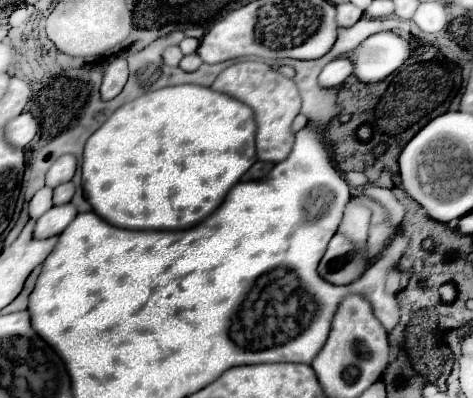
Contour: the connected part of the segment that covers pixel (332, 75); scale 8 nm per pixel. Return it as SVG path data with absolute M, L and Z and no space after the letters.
M340 57L340 59L330 61L322 69L322 73L318 77L318 83L322 87L340 87L350 75L352 75L352 61L346 59L346 57Z

